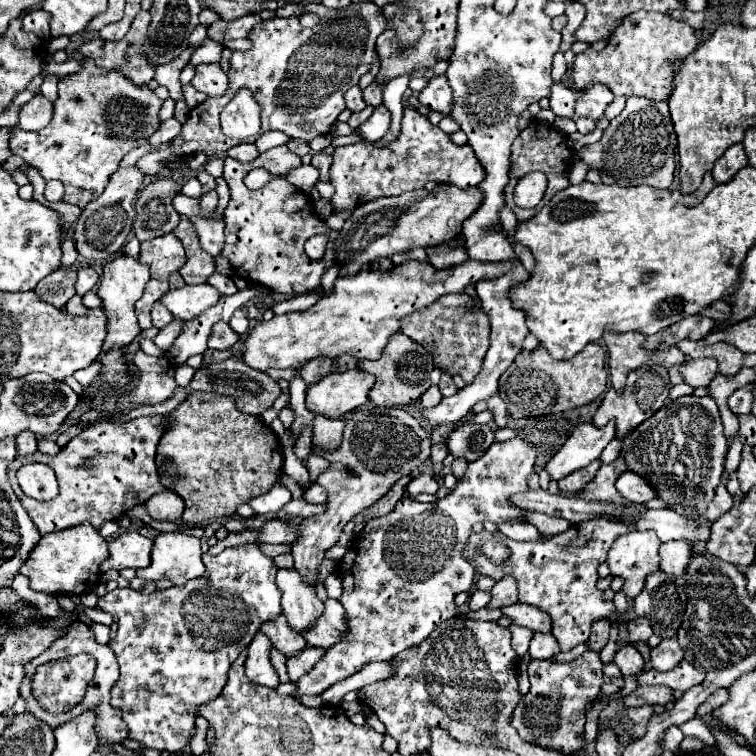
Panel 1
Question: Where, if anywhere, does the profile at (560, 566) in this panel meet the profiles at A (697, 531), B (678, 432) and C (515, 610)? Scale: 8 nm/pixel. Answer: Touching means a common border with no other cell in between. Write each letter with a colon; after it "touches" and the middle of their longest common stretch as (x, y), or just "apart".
A: touches (633, 515)
B: touches (625, 462)
C: touches (539, 609)

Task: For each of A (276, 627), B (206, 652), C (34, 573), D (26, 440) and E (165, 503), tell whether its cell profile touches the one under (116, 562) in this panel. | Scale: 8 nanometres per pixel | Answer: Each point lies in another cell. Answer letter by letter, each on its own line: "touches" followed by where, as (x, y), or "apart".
A: apart
B: apart
C: touches (105, 559)
D: apart
E: apart

